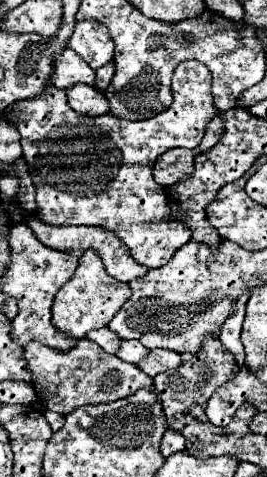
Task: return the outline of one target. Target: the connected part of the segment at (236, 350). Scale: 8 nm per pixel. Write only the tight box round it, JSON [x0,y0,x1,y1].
[220,294,250,368]

